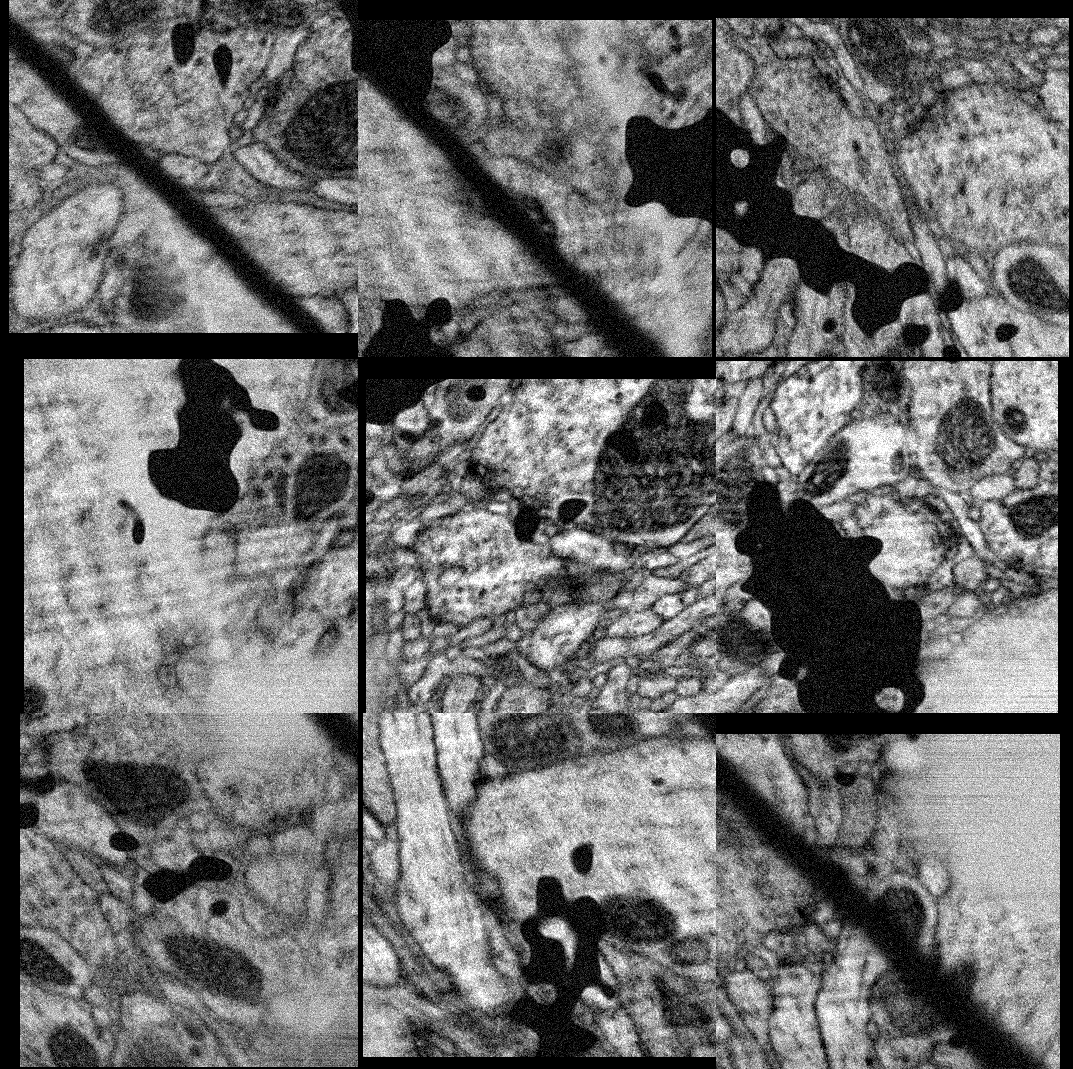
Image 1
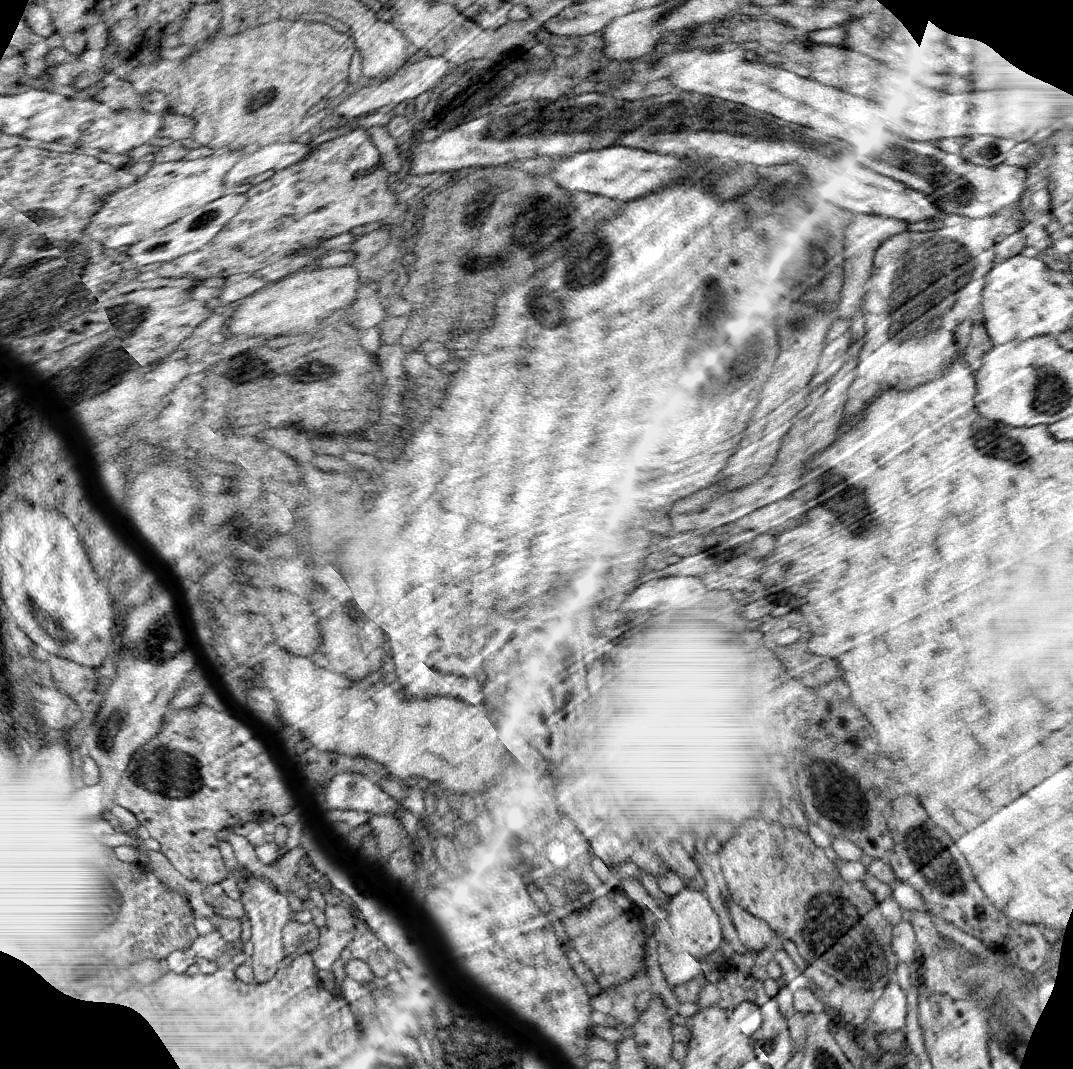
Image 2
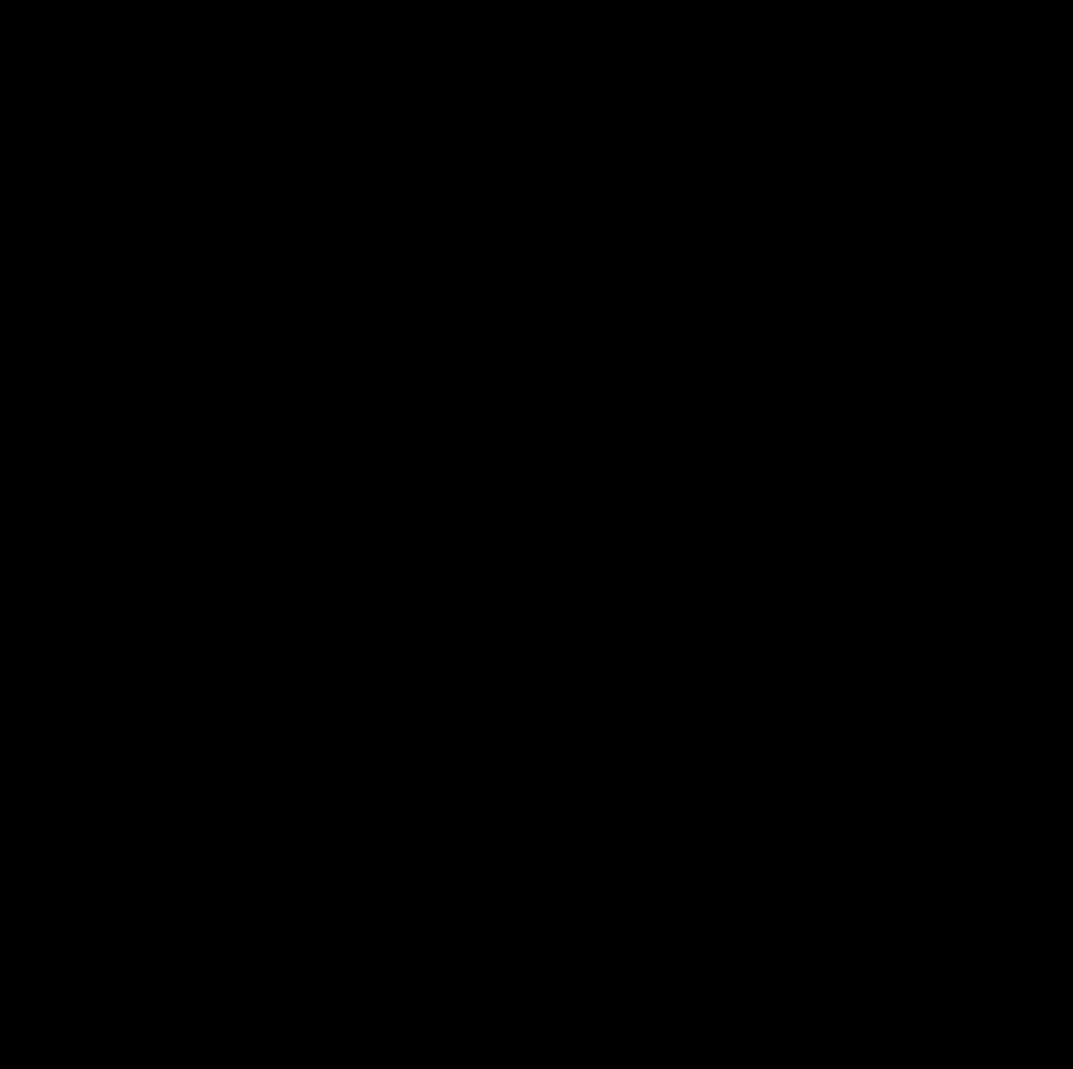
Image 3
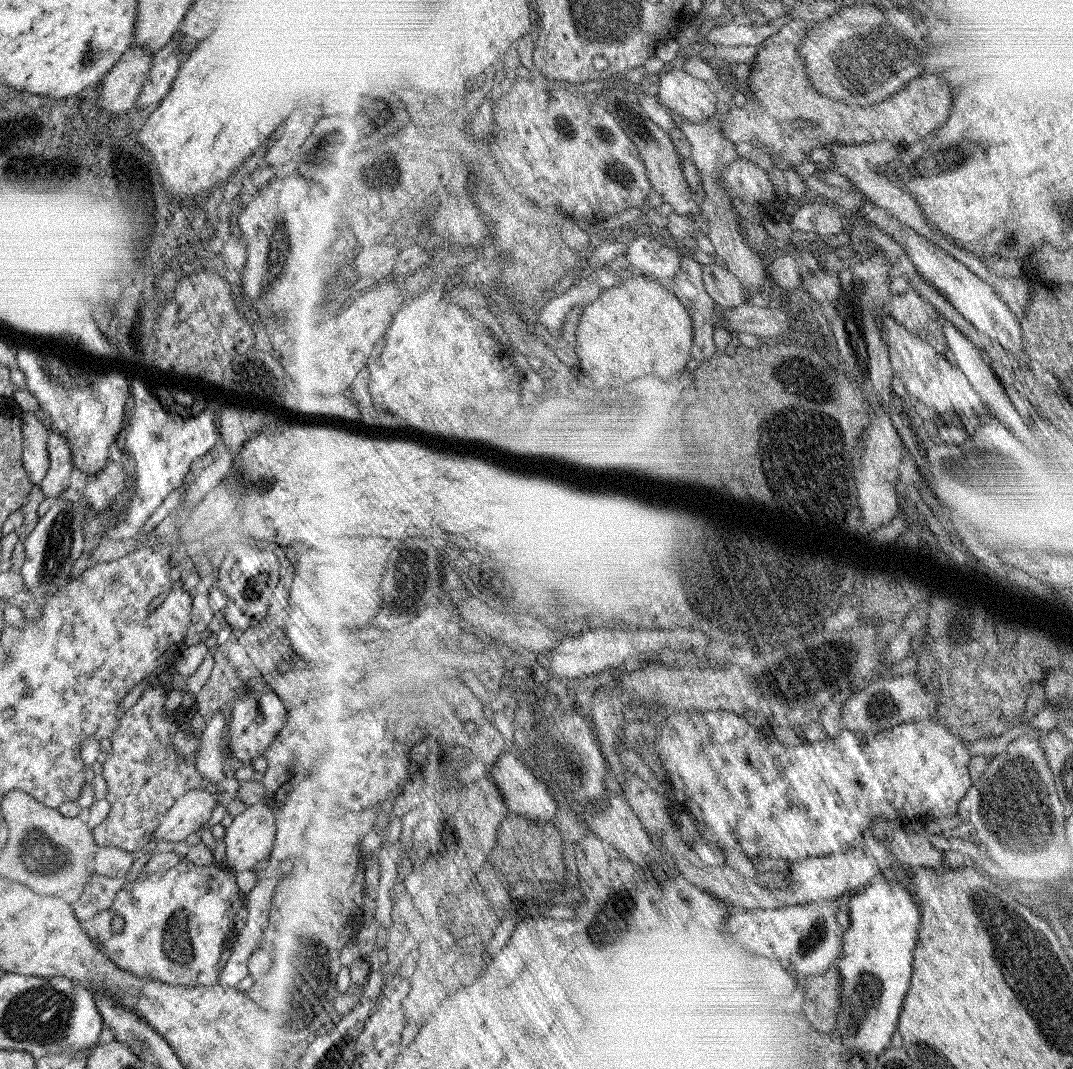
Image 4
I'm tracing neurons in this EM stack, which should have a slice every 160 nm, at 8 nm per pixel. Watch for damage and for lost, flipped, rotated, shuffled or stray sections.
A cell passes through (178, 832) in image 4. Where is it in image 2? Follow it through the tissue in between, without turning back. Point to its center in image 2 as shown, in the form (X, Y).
(681, 961)

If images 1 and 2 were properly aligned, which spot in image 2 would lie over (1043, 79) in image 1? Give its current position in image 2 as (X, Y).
(348, 252)

